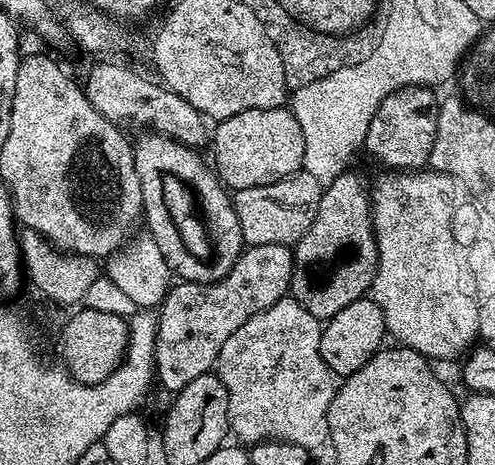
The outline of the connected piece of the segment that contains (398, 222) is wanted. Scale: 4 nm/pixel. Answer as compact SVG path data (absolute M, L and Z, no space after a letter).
M415 169L413 171L395 171L387 170L386 175L379 177L375 183L369 188L370 193L370 209L372 211L372 221L374 222L374 240L376 241L376 249L378 250L378 268L374 274L374 286L372 288L372 298L376 305L380 305L380 313L384 313L384 321L389 338L395 344L403 347L410 347L416 353L420 353L424 358L431 361L437 359L454 359L465 356L468 349L475 346L478 338L478 329L476 325L476 312L474 306L469 301L464 301L458 292L458 283L455 283L455 261L453 253L456 252L456 246L453 245L453 237L450 236L450 182L443 171L433 169Z

